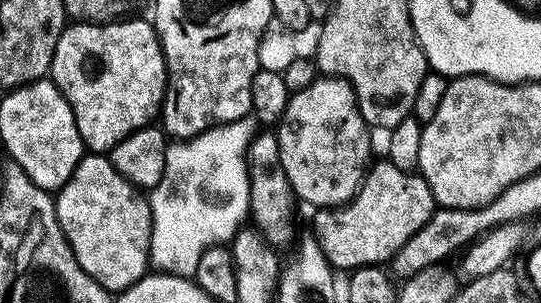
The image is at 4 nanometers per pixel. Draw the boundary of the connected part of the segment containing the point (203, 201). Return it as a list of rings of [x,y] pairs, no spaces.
[[[246,117],[239,121],[231,121],[224,123],[218,127],[207,129],[203,133],[199,133],[194,139],[182,139],[180,141],[173,141],[165,148],[165,168],[163,169],[163,177],[159,181],[157,187],[152,188],[151,194],[148,196],[149,208],[153,214],[153,228],[151,229],[151,241],[149,242],[149,261],[150,264],[158,272],[167,275],[184,275],[186,277],[196,276],[199,269],[199,257],[203,257],[203,253],[208,247],[214,245],[225,245],[232,240],[233,236],[238,231],[242,230],[243,224],[241,223],[250,218],[249,214],[249,146],[253,140],[253,136],[258,134],[259,127],[252,123],[252,118]]]

